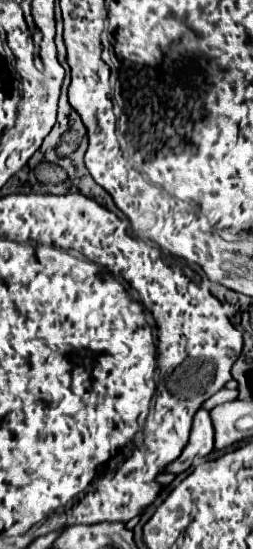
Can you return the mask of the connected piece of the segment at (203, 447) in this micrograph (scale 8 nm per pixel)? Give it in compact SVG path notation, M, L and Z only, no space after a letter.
M198 409L192 421L192 433L190 433L188 445L184 447L180 457L172 461L172 465L168 465L168 469L164 471L180 475L192 465L196 457L206 457L212 449L214 449L214 427L212 427L210 415L206 409Z

